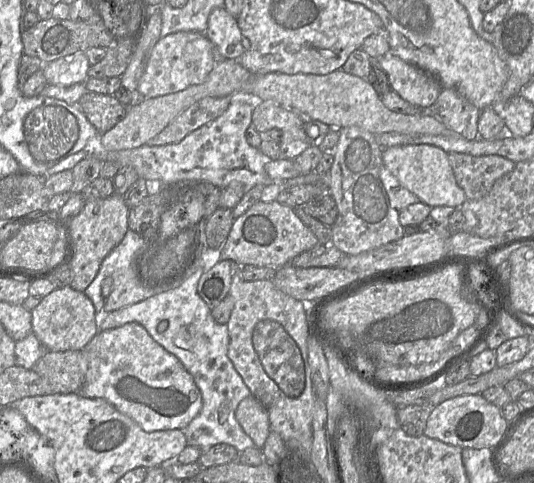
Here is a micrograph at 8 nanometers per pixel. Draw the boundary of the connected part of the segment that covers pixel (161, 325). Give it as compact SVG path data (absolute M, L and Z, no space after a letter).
M196 266L195 271L191 271L190 276L176 287L109 312L101 322L99 331L117 328L130 322L142 325L158 344L180 360L201 392L202 408L183 430L187 444L202 451L216 444L228 444L240 453L255 447L253 440L244 432L235 416L238 404L250 396L251 392L227 355L227 325L214 320L211 307L198 295L197 287L202 274L203 268Z

